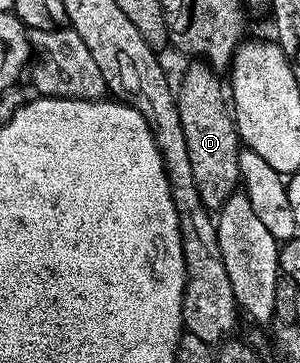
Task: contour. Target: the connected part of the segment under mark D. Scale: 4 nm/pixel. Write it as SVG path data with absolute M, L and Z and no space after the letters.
M196 60L190 64L175 93L177 112L180 114L180 126L184 126L184 142L188 142L188 158L192 162L196 190L200 190L200 202L204 202L208 209L219 210L240 186L240 139L226 101L225 89L223 92L216 78L217 73L203 61Z

